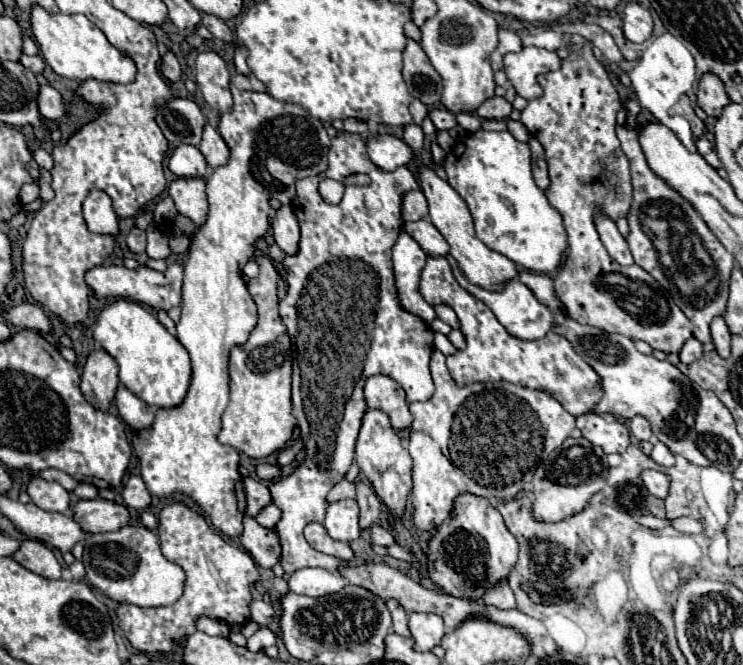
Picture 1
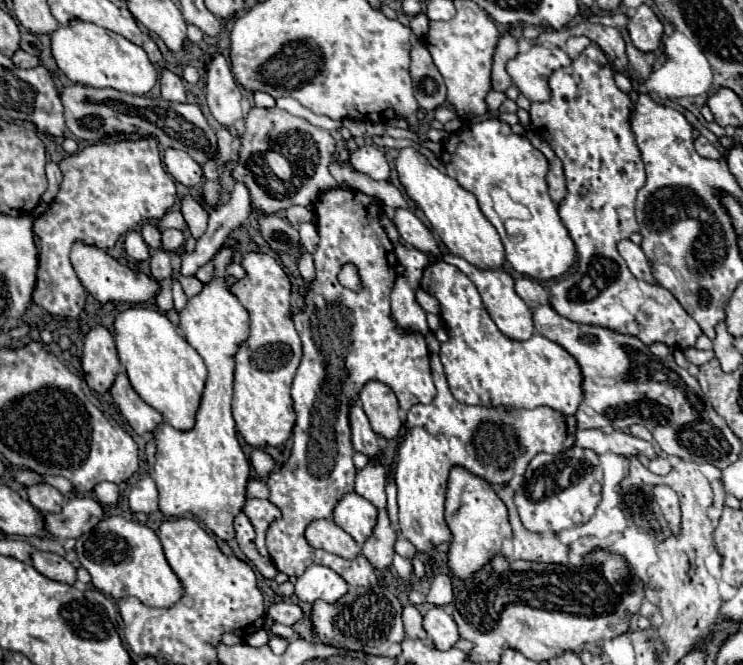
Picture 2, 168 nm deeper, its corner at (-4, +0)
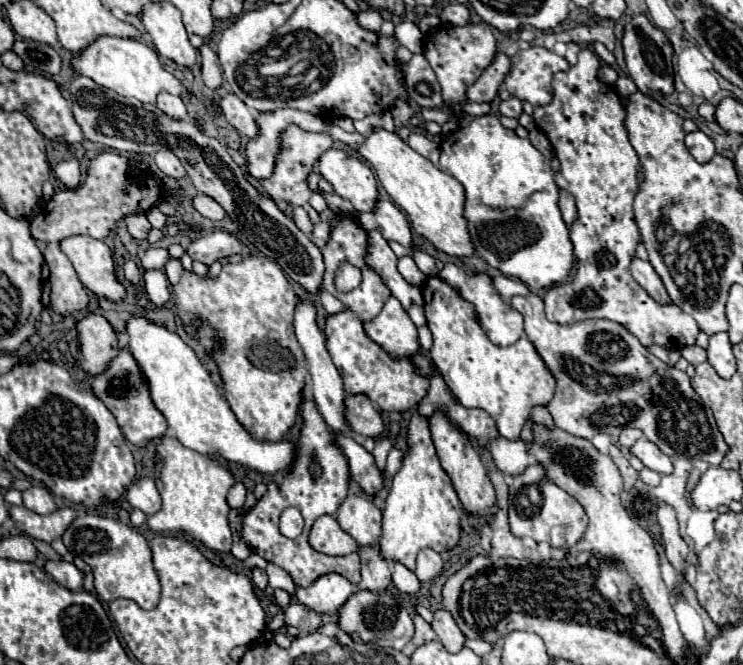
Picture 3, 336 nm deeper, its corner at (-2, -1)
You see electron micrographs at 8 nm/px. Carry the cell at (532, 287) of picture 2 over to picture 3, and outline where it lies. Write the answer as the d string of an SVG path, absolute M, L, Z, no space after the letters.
M498 275L494 277L496 281L496 289L500 289L500 295L510 301L512 297L516 295L528 295L528 287L522 283L522 281L516 281L516 279L510 279L510 277L504 277L504 275Z

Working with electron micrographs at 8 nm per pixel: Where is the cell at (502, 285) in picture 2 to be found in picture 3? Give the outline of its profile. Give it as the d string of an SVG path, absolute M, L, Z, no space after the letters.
M446 263L444 269L438 275L444 277L444 281L448 281L450 285L456 285L456 289L460 289L460 293L464 293L464 299L474 303L474 307L478 311L478 317L480 317L480 323L484 325L484 331L488 333L492 343L496 343L500 347L508 347L508 345L516 343L524 335L524 319L522 319L522 315L516 309L512 309L508 301L502 299L502 295L494 287L492 277L488 273L470 275L462 267L458 267L454 263Z

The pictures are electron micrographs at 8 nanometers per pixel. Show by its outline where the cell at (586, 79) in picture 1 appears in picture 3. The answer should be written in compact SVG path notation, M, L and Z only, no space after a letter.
M582 49L578 55L578 63L568 71L560 71L554 75L552 89L554 99L544 107L534 107L534 121L544 131L548 141L552 143L554 155L560 159L560 173L556 175L556 185L576 199L576 221L570 225L570 241L574 245L574 255L578 259L576 277L570 283L550 287L542 301L546 309L546 317L556 323L578 323L586 319L610 319L626 327L644 347L660 345L666 349L682 349L684 345L694 345L698 335L696 321L684 313L674 303L658 303L654 301L630 275L630 261L634 257L634 249L640 243L640 231L634 221L632 203L636 193L640 191L640 159L628 141L628 131L624 125L626 109L614 91L614 87L606 85L600 77L600 59L592 49Z

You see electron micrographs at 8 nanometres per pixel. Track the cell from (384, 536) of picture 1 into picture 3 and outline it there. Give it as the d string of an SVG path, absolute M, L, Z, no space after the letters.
M422 549L416 557L414 573L420 581L434 579L438 573L442 573L442 557L432 549Z

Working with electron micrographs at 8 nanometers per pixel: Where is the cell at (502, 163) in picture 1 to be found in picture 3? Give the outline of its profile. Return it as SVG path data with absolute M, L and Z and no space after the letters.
M482 115L470 119L468 125L460 127L456 133L448 135L442 141L440 151L440 169L458 179L466 189L464 215L472 233L472 243L476 245L476 255L486 257L486 261L498 271L508 277L520 279L532 291L540 291L564 281L574 265L574 253L568 237L568 225L560 217L558 185L554 181L550 161L546 161L546 157L528 139L520 139L512 129L502 127L496 115Z

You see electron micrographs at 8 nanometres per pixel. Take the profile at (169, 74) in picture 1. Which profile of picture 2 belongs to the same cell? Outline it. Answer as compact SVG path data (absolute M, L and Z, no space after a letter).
M164 70L160 78L160 92L162 92L162 98L168 102L186 102L184 82L180 76L172 74L170 70Z

